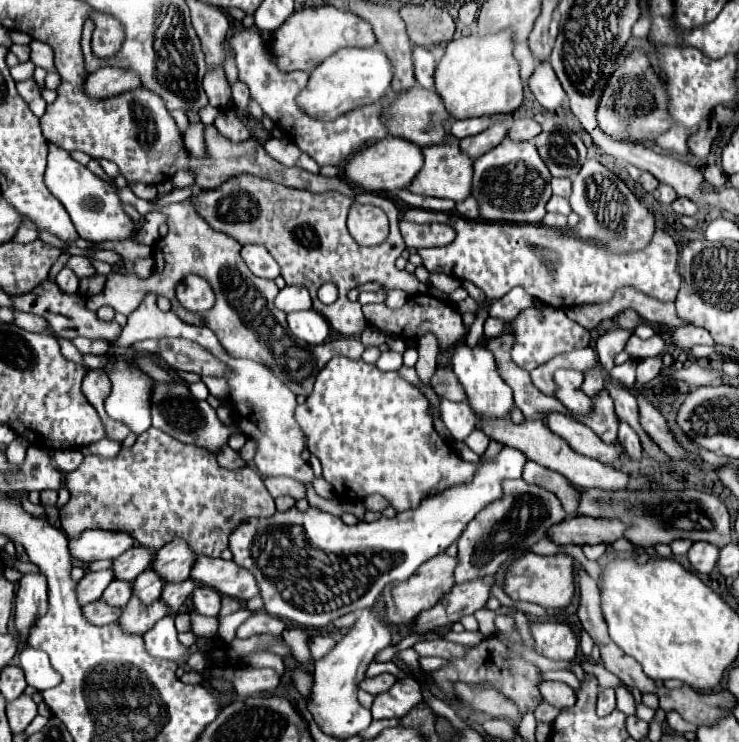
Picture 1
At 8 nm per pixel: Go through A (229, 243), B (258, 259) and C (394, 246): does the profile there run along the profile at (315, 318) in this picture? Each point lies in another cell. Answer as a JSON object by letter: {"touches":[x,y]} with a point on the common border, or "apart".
{"A":{"touches":[300,338]},"B":"apart","C":{"touches":[323,315]}}

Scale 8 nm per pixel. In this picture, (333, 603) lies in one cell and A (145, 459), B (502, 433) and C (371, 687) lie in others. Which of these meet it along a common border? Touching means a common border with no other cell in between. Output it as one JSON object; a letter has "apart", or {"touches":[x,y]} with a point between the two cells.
{"A":{"touches":[243,520]},"B":{"touches":[519,449]},"C":"apart"}

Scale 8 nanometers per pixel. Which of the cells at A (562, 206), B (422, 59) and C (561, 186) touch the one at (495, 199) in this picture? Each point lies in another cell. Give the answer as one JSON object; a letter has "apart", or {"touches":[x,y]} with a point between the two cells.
{"A":{"touches":[547,202]},"B":"apart","C":{"touches":[550,185]}}

